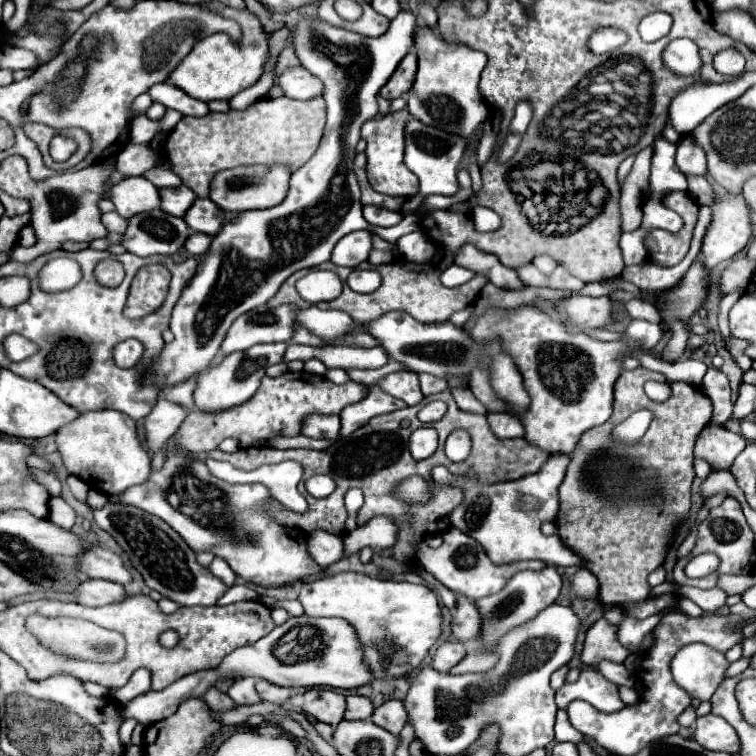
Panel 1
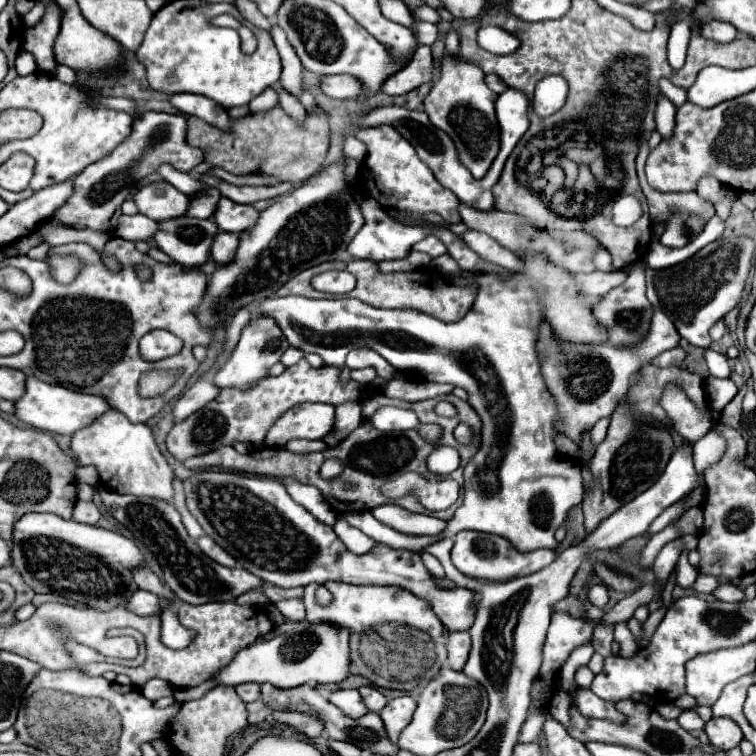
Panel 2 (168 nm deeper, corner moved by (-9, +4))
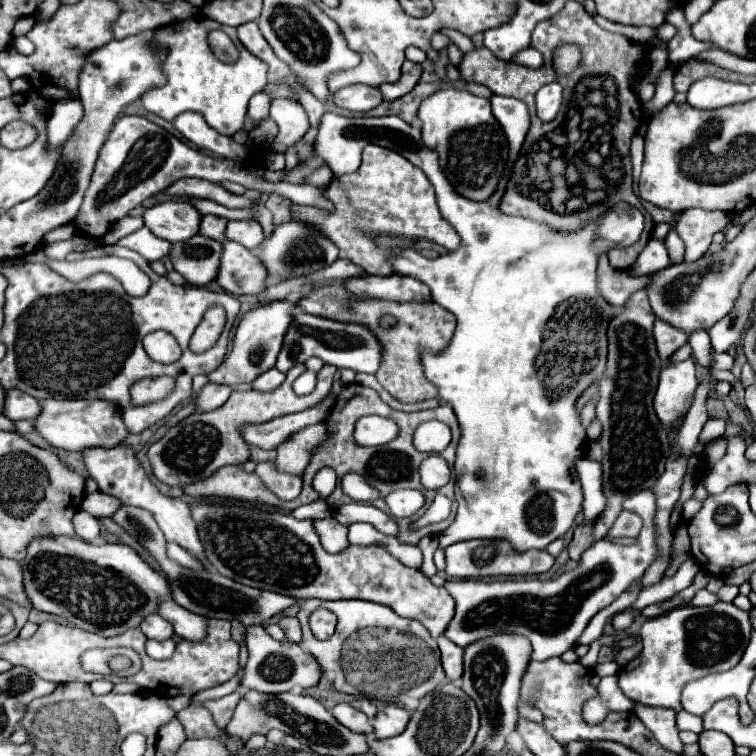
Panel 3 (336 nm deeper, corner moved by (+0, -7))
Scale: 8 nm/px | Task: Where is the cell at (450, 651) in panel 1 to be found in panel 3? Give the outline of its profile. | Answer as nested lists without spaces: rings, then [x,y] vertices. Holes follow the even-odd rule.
[[[441,636],[437,640],[437,644],[439,644],[439,650],[441,650],[441,662],[443,662],[443,670],[445,670],[447,678],[451,682],[459,680],[461,674],[463,674],[463,648],[453,644],[445,636]]]

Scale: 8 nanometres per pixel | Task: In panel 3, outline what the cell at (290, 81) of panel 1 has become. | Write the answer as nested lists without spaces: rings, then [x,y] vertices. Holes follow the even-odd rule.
[[[355,84],[355,86],[345,86],[333,94],[333,102],[339,108],[353,110],[353,112],[367,112],[375,106],[381,104],[381,96],[377,88],[365,86],[365,84]]]

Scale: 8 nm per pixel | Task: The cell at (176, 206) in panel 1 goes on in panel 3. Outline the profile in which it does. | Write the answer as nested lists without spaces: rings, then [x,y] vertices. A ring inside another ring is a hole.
[[[203,216],[201,218],[201,224],[199,224],[199,234],[203,236],[211,236],[213,240],[219,240],[223,242],[223,232],[225,232],[225,224],[227,220],[225,218],[219,218],[219,216]]]

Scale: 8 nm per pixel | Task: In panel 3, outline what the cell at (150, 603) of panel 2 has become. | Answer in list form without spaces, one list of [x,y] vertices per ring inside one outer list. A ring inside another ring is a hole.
[[[159,614],[145,616],[143,622],[139,624],[139,628],[147,638],[153,638],[153,640],[167,640],[173,636],[171,624],[167,620],[163,620]]]

